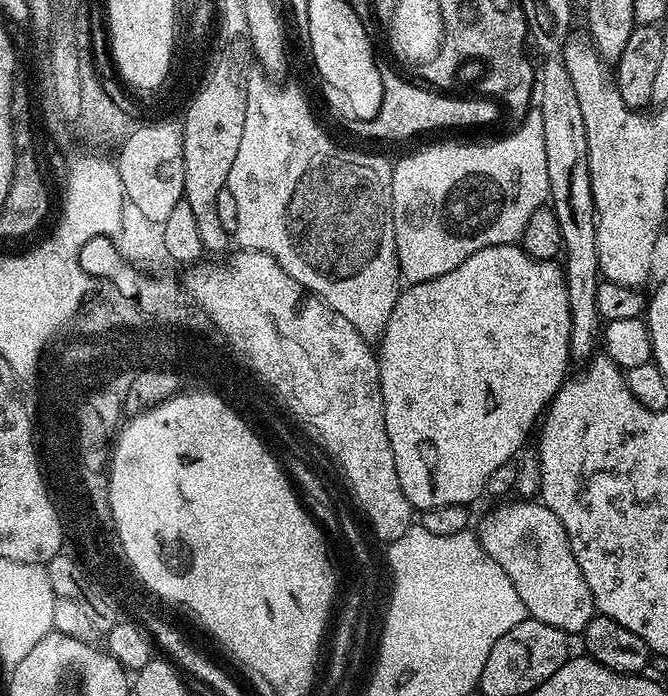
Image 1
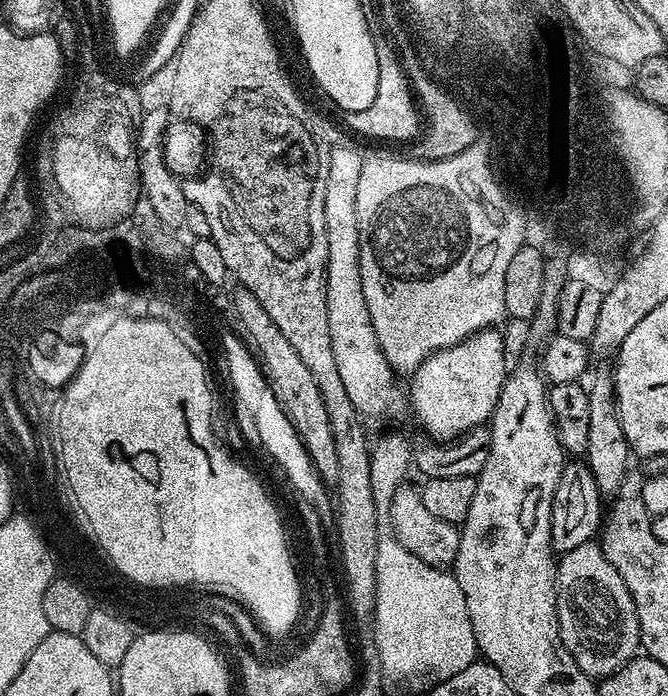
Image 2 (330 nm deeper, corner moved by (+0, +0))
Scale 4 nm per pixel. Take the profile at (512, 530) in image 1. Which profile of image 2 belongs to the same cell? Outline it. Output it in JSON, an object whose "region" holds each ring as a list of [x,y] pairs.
{"region":[[[599,543],[583,544],[559,557],[556,609],[562,642],[587,676],[603,678],[614,674],[641,651],[638,614],[630,590],[626,590],[622,574],[610,566],[610,558],[606,558]]]}

